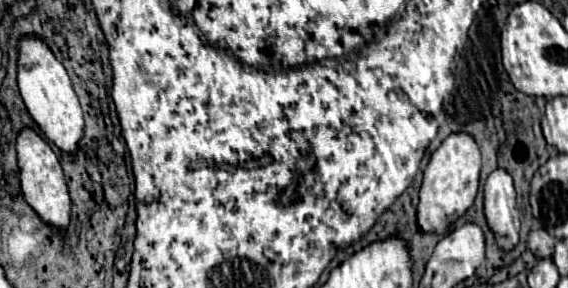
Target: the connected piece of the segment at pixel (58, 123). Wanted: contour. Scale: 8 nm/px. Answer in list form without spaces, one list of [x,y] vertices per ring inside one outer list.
[[[25,37],[19,43],[19,63],[17,63],[19,75],[19,91],[27,105],[29,115],[35,119],[43,135],[55,143],[63,153],[75,155],[79,151],[79,143],[83,139],[83,109],[79,105],[79,99],[71,87],[71,79],[65,71],[65,67],[55,59],[51,49],[35,37]]]

